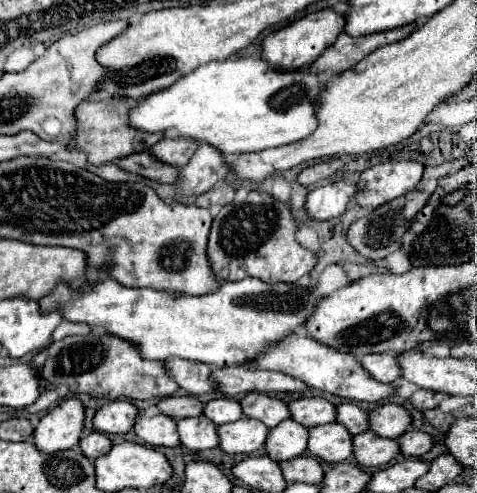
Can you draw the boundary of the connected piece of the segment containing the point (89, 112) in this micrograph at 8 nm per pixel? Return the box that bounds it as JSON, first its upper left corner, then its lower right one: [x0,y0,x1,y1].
[67,97,163,165]

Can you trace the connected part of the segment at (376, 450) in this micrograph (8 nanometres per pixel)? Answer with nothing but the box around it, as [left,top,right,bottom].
[353,431,401,467]

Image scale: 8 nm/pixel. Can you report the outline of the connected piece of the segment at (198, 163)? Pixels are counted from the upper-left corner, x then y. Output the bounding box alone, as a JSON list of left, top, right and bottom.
[177,145,229,195]

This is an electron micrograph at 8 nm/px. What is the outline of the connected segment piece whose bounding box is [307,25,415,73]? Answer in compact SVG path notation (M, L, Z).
M409 25L409 27L397 27L393 31L385 31L377 35L365 35L361 39L353 39L341 33L337 41L329 45L311 67L307 67L307 71L309 73L313 71L315 73L343 73L351 69L353 65L357 65L363 57L373 53L377 47L383 47L387 43L397 43L413 31L415 31L415 25Z

